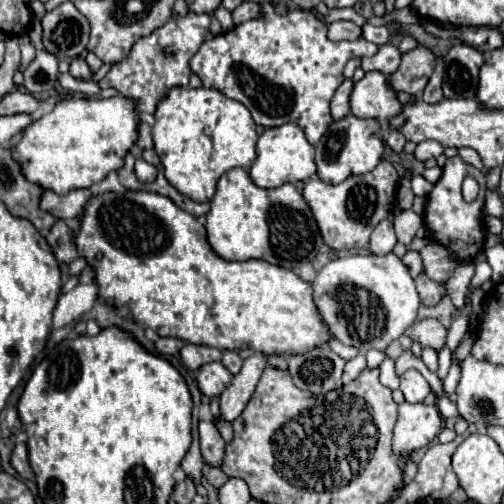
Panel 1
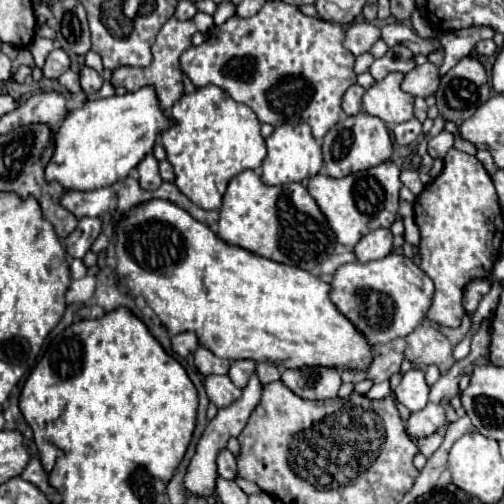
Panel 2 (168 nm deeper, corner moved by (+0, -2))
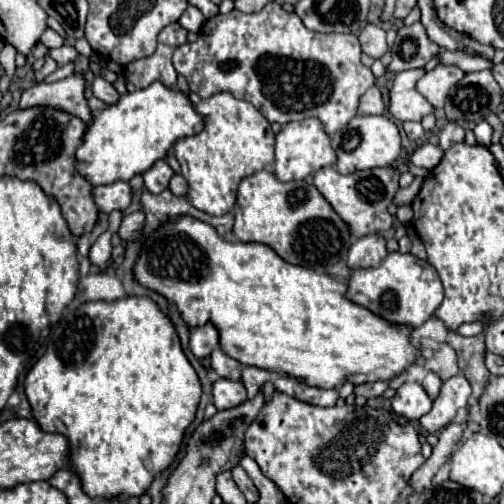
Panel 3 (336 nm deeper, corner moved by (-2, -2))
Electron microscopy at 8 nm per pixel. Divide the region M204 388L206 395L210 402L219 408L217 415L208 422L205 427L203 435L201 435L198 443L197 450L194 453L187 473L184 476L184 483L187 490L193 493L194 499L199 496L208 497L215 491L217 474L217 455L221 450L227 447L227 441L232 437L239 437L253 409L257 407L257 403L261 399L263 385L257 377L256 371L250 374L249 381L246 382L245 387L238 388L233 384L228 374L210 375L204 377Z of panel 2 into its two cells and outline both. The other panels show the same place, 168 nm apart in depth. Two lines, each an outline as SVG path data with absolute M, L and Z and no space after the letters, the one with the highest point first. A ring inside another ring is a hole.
M254 371L253 374L250 374L249 381L246 382L245 387L242 388L240 398L231 403L230 406L226 406L226 408L219 408L217 415L206 425L205 431L197 443L197 450L190 460L186 470L187 473L184 476L185 487L193 493L194 499L197 499L199 496L208 497L215 491L216 478L218 477L217 455L227 447L228 440L232 437L239 437L239 434L241 434L243 428L247 425L253 409L257 407L257 403L261 399L262 388L263 385L259 381L256 371Z
M228 374L206 376L203 384L210 402L217 408L230 406L242 393L242 389L233 384Z

